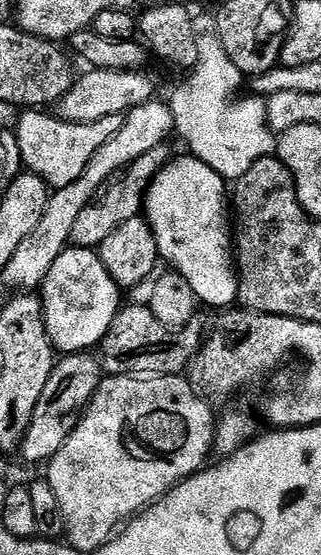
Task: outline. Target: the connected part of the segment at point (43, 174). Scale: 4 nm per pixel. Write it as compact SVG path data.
M28 108L23 111L20 123L16 126L16 146L20 149L20 158L31 173L38 175L49 187L69 186L86 172L86 164L94 160L94 152L110 140L122 128L124 115L106 116L106 120L94 120L90 124L64 122L59 116L50 115L40 108Z

